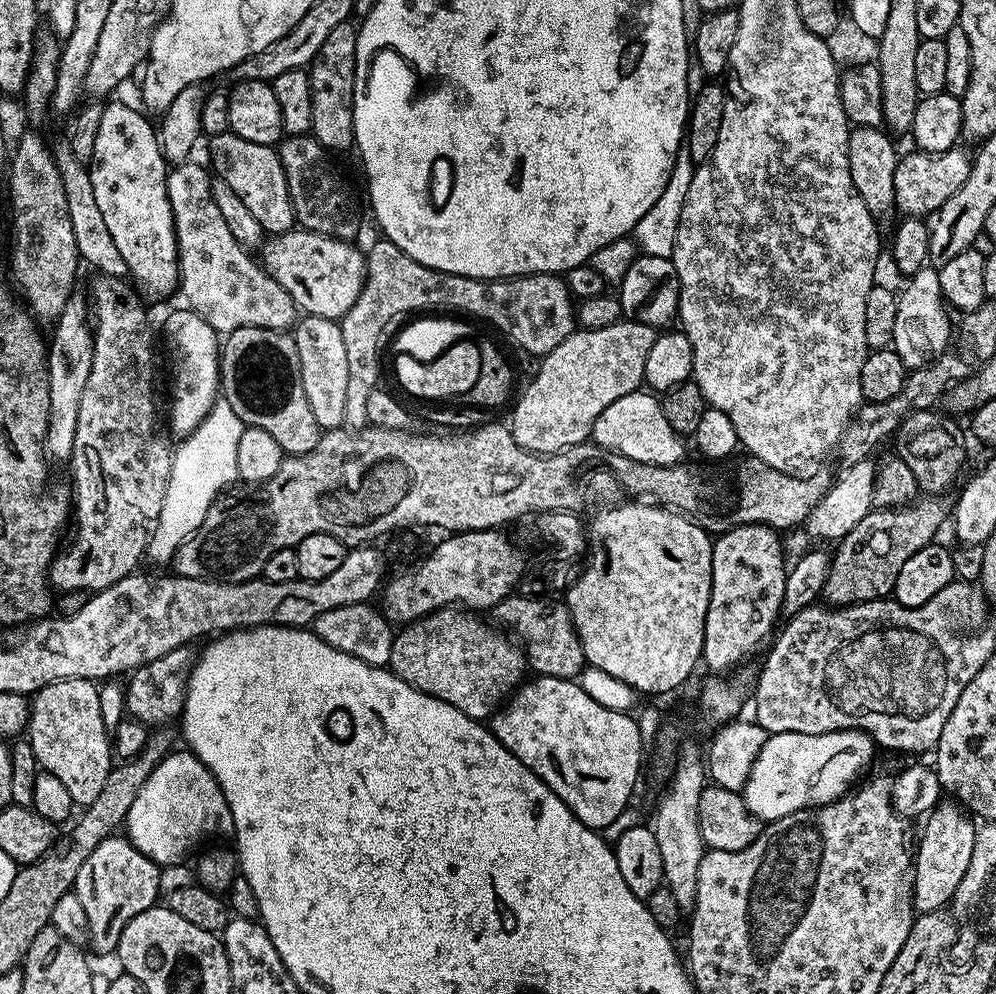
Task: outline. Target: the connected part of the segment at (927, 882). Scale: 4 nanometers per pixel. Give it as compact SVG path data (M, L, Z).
M942 800L925 815L918 854L912 864L912 905L917 915L941 911L965 876L974 850L977 825L960 804Z

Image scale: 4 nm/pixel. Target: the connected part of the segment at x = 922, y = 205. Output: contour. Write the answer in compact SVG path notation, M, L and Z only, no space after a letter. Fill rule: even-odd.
M957 146L945 152L922 152L911 150L899 157L894 170L894 198L896 208L904 211L905 217L918 216L931 217L940 211L950 194L970 178L972 169L972 156L964 153L963 147Z

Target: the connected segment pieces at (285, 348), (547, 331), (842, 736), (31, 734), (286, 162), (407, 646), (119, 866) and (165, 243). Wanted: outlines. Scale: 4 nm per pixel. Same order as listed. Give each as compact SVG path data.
M258 326L227 333L220 349L220 392L245 426L266 430L287 455L301 456L318 445L322 430L306 402L295 335Z
M379 238L366 248L364 257L364 285L354 298L354 306L346 310L338 323L342 330L342 343L346 346L346 414L343 427L359 430L369 427L368 407L377 395L376 383L380 380L380 351L394 340L392 320L403 321L417 314L463 314L465 317L477 316L488 324L493 324L500 332L505 332L524 352L535 358L543 358L554 346L558 346L578 328L578 312L572 309L574 297L568 290L568 281L563 275L550 272L539 272L533 276L511 276L505 280L475 280L469 276L450 274L442 270L434 270L430 266L422 266L422 262L414 262L410 254L406 254L394 242L387 238Z
M859 730L826 734L814 734L811 731L771 733L754 761L749 778L744 784L742 791L744 807L757 820L771 822L803 808L818 808L821 804L839 800L865 775L864 767L872 760L872 748L874 749L872 737Z
M55 680L35 693L30 700L26 740L33 747L34 758L45 772L54 774L66 786L73 805L87 806L101 793L107 775L114 767L114 753L110 743L110 734L102 722L102 706L100 705L100 689L91 680Z
M311 134L307 136L290 136L285 135L284 139L280 141L278 145L278 151L280 154L280 161L282 162L282 170L286 174L286 186L290 190L290 202L292 203L292 209L294 210L294 214L296 215L296 224L301 228L305 228L308 232L317 232L318 234L322 234L323 236L332 236L336 240L347 240L349 242L355 241L357 238L356 231L360 228L360 216L356 213L356 200L352 197L352 188L350 185L344 181L344 176L342 173L336 169L336 164L333 157L330 155L328 149L324 148L320 145L316 139L314 139Z
M455 607L440 608L421 620L413 620L411 624L403 625L392 637L388 664L398 678L412 684L420 692L462 710L462 714L472 720L484 722L505 703L506 698L513 695L514 689L525 679L526 657L515 643L512 645L503 636L503 631L497 630L491 623L483 624L472 616L475 615Z
M123 835L105 838L86 858L75 878L72 893L77 896L90 923L90 946L100 954L115 953L122 930L130 918L155 907L159 901L161 867L146 858Z
M104 104L102 123L98 126L98 139L94 141L94 154L90 161L90 171L94 186L95 201L102 210L103 220L114 238L122 258L126 260L128 276L138 285L141 293L157 292L164 296L167 292L176 292L180 278L180 259L176 245L176 227L174 214L170 210L168 197L169 165L160 148L157 129L139 112L128 104Z

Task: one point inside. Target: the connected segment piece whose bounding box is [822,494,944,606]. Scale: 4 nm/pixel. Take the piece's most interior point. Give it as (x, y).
(865, 567)

